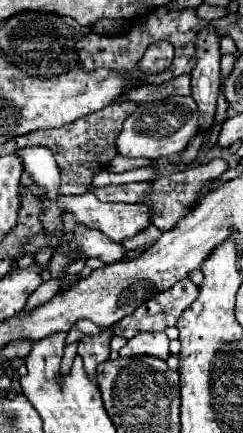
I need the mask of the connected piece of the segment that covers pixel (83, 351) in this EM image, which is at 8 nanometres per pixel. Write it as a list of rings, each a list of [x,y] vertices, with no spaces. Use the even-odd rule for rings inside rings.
[[[76,326],[68,332],[68,342],[78,340],[78,354],[84,360],[84,370],[90,380],[96,380],[96,368],[110,356],[112,330],[104,330],[98,336],[84,336]]]

